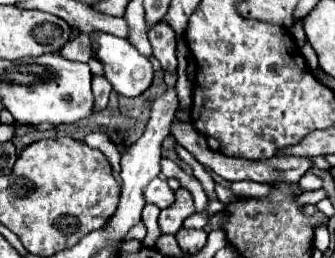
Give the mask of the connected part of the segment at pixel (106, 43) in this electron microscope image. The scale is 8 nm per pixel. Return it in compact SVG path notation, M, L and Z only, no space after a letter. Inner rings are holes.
M95 32L93 56L103 64L105 78L111 82L113 90L123 96L139 96L153 80L151 62L135 52L125 38Z

